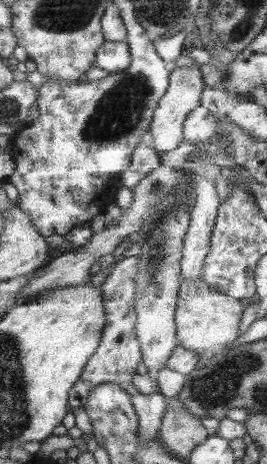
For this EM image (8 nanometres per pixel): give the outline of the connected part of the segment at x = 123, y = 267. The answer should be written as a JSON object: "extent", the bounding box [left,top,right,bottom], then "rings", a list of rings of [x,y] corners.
{"extent":[70,252,144,409],"rings":[[[136,252],[133,256],[125,257],[109,274],[102,289],[106,298],[106,311],[108,322],[105,324],[104,337],[97,352],[85,367],[84,373],[79,381],[71,389],[70,406],[73,409],[83,409],[88,401],[88,395],[99,385],[115,383],[122,386],[131,396],[136,395],[137,388],[133,385],[133,376],[141,372],[143,368],[144,355],[140,338],[137,334],[137,275],[139,272],[140,256]]]}

